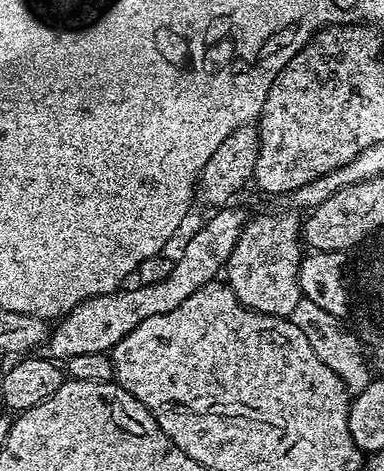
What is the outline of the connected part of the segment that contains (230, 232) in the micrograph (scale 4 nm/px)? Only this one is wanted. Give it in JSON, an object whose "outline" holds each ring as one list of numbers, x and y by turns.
{"outline":[[222,207,214,213,198,229,198,234,182,249,182,258,175,260,171,273,160,283,148,283,147,285,135,284,135,289,123,287,115,293,105,293,89,297,65,314,53,326,52,332,45,342,45,356,65,363,72,355,92,355,93,353,109,354,114,346,124,339,144,319,152,319,152,315,164,315,168,311,176,311,188,295,196,295,200,287,211,284,214,277,225,270,228,259,236,247,236,243,242,234,248,220,248,213,235,207]]}

